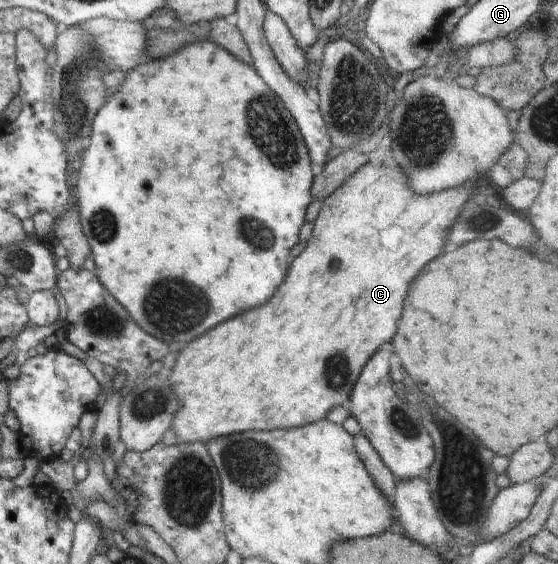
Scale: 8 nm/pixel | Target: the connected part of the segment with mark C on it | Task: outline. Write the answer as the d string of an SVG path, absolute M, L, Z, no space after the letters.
M389 161L381 163L368 162L332 194L329 194L325 199L321 199L321 210L313 222L314 227L309 240L306 242L306 247L294 258L284 282L278 286L274 296L270 296L270 302L266 302L258 308L252 308L248 312L242 312L242 314L218 324L216 328L202 334L200 338L182 345L176 364L169 371L171 387L179 398L179 409L175 412L171 427L174 427L179 438L184 443L200 441L206 444L209 443L210 438L218 438L218 436L234 434L234 432L301 427L326 417L328 411L332 410L334 406L346 405L348 397L370 357L377 353L379 349L390 347L390 342L397 333L397 324L402 314L402 306L407 297L410 283L432 258L444 254L444 250L449 249L447 236L451 226L455 223L455 218L468 202L474 200L473 197L476 195L473 193L474 190L471 185L473 183L428 194L415 193L415 190L411 187L409 176L400 165Z

